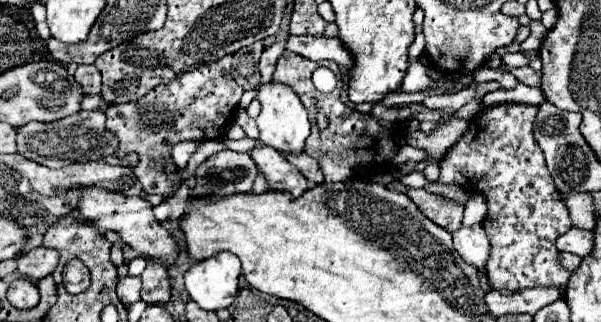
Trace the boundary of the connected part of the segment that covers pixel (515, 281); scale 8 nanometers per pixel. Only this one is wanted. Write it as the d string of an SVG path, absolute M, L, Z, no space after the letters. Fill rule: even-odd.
M502 103L486 107L470 119L468 131L458 139L458 143L448 149L448 153L440 161L438 183L460 185L466 193L480 193L486 197L488 213L482 221L482 227L492 243L492 257L486 265L492 289L520 291L540 285L566 285L570 279L570 271L558 263L560 251L556 249L556 239L572 229L572 219L566 205L562 203L562 195L558 193L548 173L542 149L532 137L532 123L536 113L536 105L524 103Z

